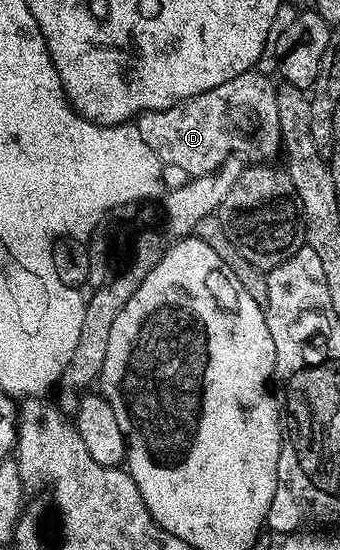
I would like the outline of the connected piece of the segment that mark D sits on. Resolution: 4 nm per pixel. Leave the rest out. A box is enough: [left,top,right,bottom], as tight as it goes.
[134,72,282,176]

